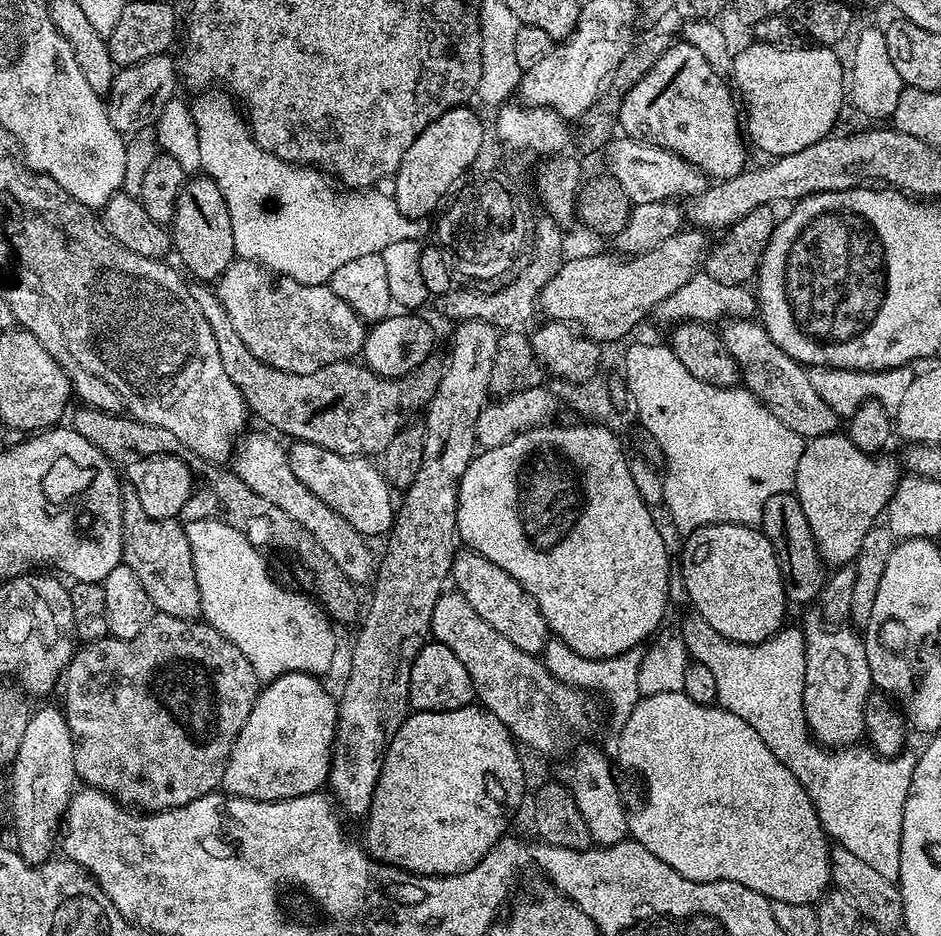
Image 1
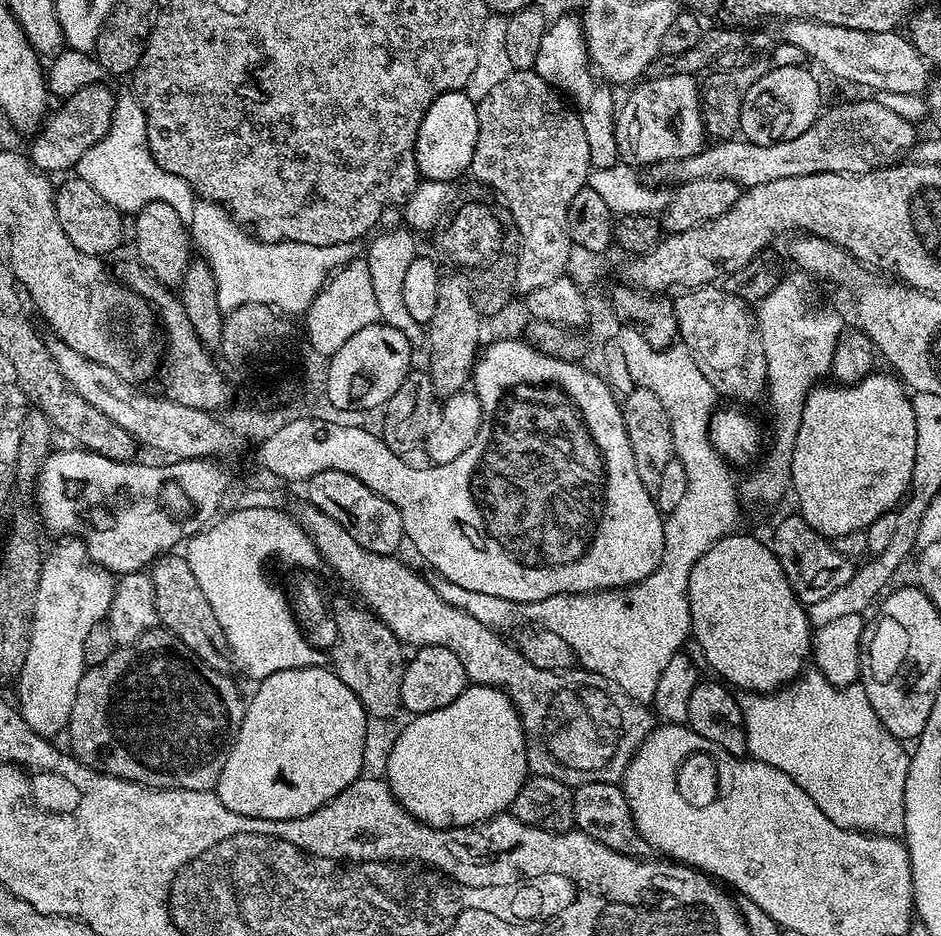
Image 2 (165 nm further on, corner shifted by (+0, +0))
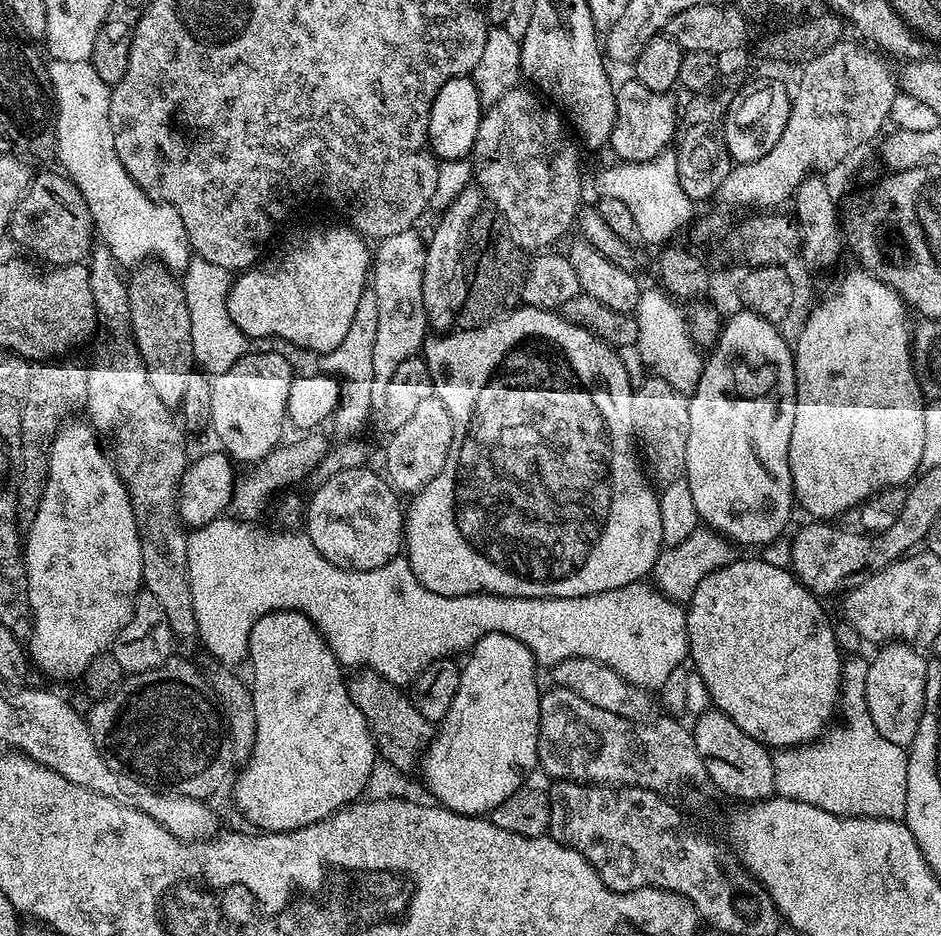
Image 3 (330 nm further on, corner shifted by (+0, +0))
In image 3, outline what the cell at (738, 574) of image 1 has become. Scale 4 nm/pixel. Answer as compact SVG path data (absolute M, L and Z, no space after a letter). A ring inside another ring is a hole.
M737 558L732 564L724 565L721 569L716 569L703 578L697 589L694 590L693 596L686 603L688 654L691 667L694 669L699 683L704 684L706 690L710 690L710 698L718 711L729 716L741 730L746 730L746 734L750 734L750 738L754 738L769 750L798 748L802 744L810 744L813 740L819 740L828 731L840 707L842 691L840 679L844 669L842 655L840 656L840 644L836 641L836 632L832 629L832 624L828 621L823 606L820 605L823 603L818 599L816 593L807 588L805 584L800 583L787 567L784 568L779 568L778 565L771 564L768 560Z

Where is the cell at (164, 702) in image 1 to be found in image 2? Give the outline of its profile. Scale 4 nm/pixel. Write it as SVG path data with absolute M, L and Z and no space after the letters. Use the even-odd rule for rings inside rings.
M157 626L142 634L133 644L121 644L106 658L106 662L98 662L93 668L85 667L82 678L78 682L78 694L74 694L74 706L70 710L70 718L66 729L68 736L67 747L71 755L88 768L104 772L108 776L117 776L135 784L144 784L148 788L181 788L182 790L202 790L210 792L215 789L218 778L222 774L222 766L226 766L226 758L236 740L238 730L242 726L245 697L240 697L236 684L228 672L219 672L206 662L202 662L189 648L186 647L172 632L163 626Z

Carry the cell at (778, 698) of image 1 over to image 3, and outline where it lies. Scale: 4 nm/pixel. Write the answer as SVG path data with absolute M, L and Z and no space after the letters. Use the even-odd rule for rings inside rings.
M852 656L843 661L838 719L819 740L798 748L781 748L772 757L775 795L818 806L835 816L865 816L903 821L906 814L908 754L878 734L866 706L868 660Z

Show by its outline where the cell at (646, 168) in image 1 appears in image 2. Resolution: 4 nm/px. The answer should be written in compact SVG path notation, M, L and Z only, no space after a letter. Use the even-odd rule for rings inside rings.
M879 99L856 100L853 104L836 104L833 108L825 107L814 123L806 130L802 130L802 134L798 134L798 138L790 138L786 142L778 142L770 146L751 144L743 138L712 142L693 156L651 165L647 169L649 176L647 179L660 186L668 186L671 180L683 182L698 178L730 179L741 189L746 189L766 182L778 182L778 178L798 178L806 174L848 172L850 175L856 176L859 172L872 172L875 168L885 167L897 158L903 157L900 155L903 152L905 155L918 139L916 128L917 125L913 121L894 114L894 110L886 110L886 106L882 106Z

